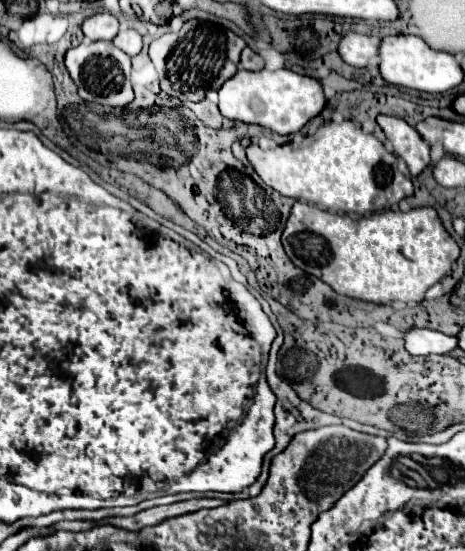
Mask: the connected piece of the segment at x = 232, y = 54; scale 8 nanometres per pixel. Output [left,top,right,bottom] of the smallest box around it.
[148,20,244,102]

